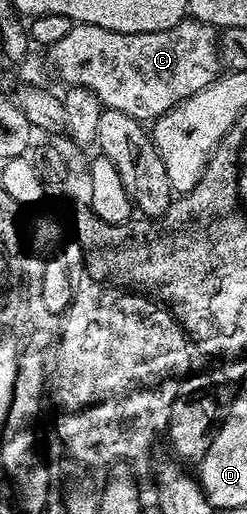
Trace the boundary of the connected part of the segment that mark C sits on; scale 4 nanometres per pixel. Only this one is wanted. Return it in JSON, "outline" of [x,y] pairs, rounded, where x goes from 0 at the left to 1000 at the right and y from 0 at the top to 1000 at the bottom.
{"outline":[[[777,33],[737,37],[688,60],[559,68],[300,45],[271,72],[239,72],[194,93],[198,123],[263,165],[348,169],[385,181],[413,210],[615,235],[887,152],[903,125],[879,99],[883,74],[883,54]]]}

